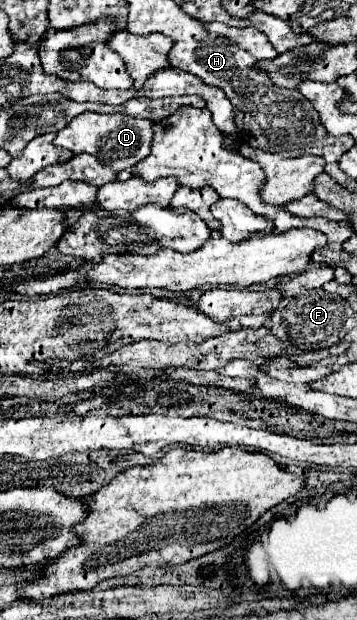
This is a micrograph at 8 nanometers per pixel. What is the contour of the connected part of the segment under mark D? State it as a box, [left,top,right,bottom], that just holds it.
[54,113,152,171]

